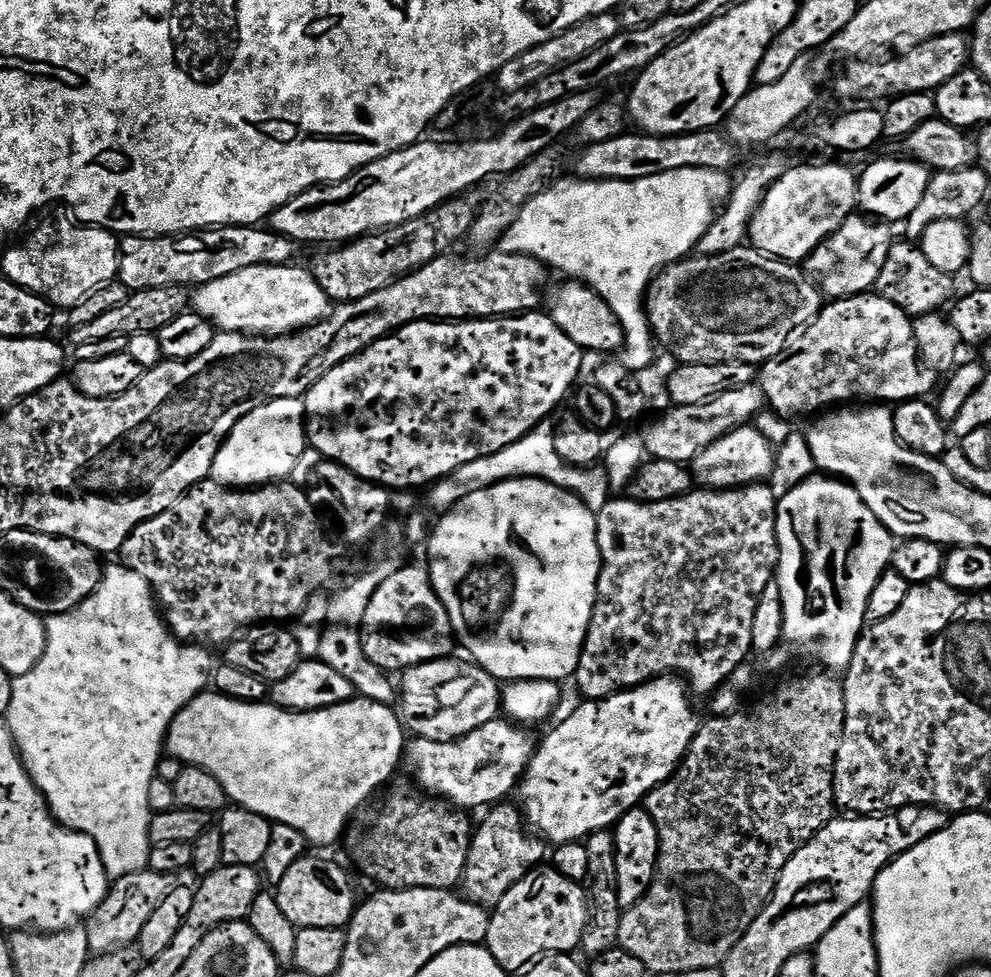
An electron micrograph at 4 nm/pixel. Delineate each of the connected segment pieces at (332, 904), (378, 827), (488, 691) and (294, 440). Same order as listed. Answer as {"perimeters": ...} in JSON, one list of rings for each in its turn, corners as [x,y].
{"perimeters":[[[[305,856],[290,866],[276,886],[276,901],[282,914],[297,928],[328,929],[347,927],[358,906],[358,899],[347,872],[336,862]]],[[[412,792],[394,793],[369,828],[356,833],[353,831],[347,837],[348,848],[357,866],[370,879],[377,880],[381,889],[452,890],[461,883],[468,848],[472,845],[474,824],[464,817],[467,815],[463,811],[449,806],[445,801],[419,795],[415,796]]],[[[445,658],[431,660],[407,669],[398,680],[398,712],[402,723],[413,737],[422,740],[450,742],[461,740],[466,734],[486,726],[486,722],[497,719],[502,712],[502,684],[484,668],[467,659]]],[[[282,398],[258,406],[234,426],[214,458],[211,479],[228,488],[255,488],[289,479],[306,447],[303,399]]]]}

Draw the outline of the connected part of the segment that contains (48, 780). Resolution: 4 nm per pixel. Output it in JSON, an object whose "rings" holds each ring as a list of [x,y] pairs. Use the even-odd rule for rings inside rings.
{"rings":[[[123,563],[108,564],[104,569],[104,577],[100,579],[100,585],[76,608],[68,612],[60,612],[56,616],[47,617],[44,625],[46,634],[46,650],[42,658],[26,674],[15,677],[14,698],[10,701],[10,710],[6,714],[8,729],[12,732],[12,741],[16,743],[20,751],[20,759],[24,762],[24,769],[30,774],[30,778],[38,786],[40,793],[44,795],[44,801],[48,804],[56,821],[65,824],[67,828],[73,828],[76,832],[86,834],[94,838],[94,842],[100,851],[100,857],[104,863],[109,877],[119,878],[126,874],[143,872],[149,867],[148,860],[153,850],[150,826],[154,815],[149,807],[150,786],[157,777],[156,768],[160,765],[162,753],[166,748],[168,728],[174,722],[174,718],[194,697],[201,695],[209,687],[214,676],[214,663],[212,656],[207,652],[207,647],[196,642],[185,642],[177,638],[172,629],[167,627],[162,619],[161,609],[153,593],[151,586],[134,570],[130,570]]]}

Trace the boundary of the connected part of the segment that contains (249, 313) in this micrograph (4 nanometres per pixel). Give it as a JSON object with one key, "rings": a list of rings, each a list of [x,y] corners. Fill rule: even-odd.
{"rings":[[[250,266],[246,270],[238,270],[238,274],[230,274],[226,278],[218,278],[209,284],[199,285],[191,297],[191,307],[199,316],[205,316],[222,332],[246,332],[258,336],[287,336],[317,324],[330,311],[330,301],[322,286],[318,286],[315,275],[304,268],[297,266]]]}

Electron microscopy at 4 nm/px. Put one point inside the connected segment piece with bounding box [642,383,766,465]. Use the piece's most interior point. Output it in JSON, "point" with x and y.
{"point":[684,431]}

